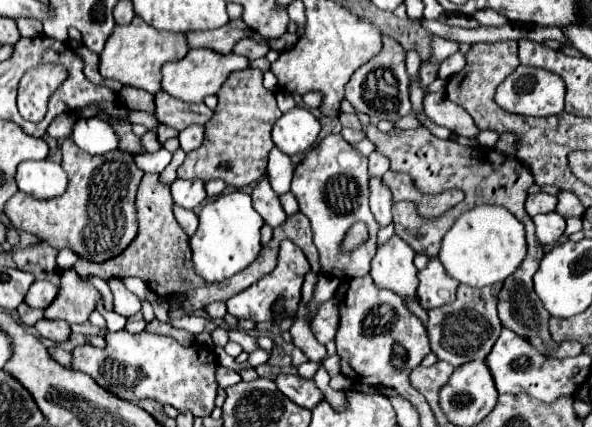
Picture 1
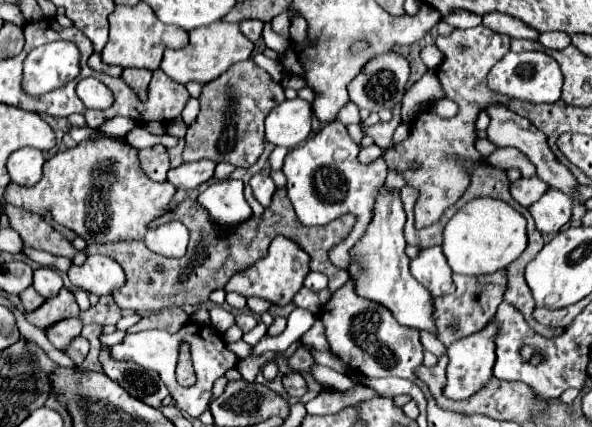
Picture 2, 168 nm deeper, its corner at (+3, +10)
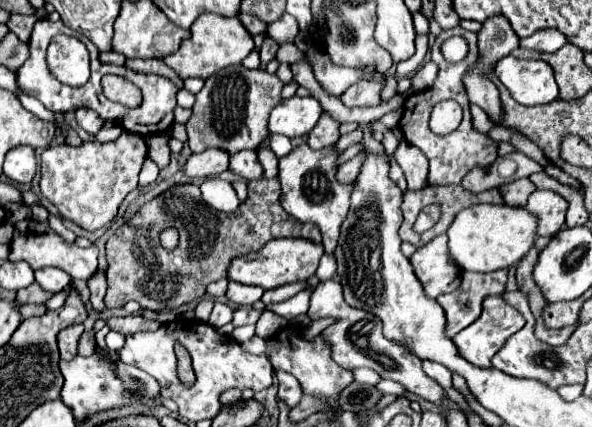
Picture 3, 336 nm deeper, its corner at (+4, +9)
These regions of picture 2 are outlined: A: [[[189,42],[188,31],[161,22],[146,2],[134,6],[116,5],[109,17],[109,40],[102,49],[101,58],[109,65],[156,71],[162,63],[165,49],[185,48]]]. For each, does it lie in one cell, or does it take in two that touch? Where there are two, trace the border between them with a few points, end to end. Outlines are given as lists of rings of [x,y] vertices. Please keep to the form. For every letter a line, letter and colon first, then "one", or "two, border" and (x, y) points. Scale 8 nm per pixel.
A: one

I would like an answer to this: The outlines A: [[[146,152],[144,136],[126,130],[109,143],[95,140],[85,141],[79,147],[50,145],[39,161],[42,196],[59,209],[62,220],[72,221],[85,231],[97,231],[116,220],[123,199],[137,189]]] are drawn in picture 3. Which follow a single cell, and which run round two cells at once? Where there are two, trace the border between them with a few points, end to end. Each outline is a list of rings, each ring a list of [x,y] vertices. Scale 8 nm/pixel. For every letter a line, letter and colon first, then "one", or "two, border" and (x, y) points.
A: one

